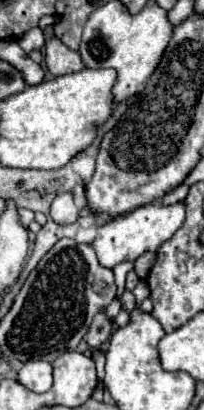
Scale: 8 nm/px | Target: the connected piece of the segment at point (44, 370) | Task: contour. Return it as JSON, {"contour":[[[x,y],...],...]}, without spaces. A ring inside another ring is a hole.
{"contour":[[[26,361],[18,371],[18,381],[34,393],[44,393],[52,387],[52,365],[48,361]]]}

